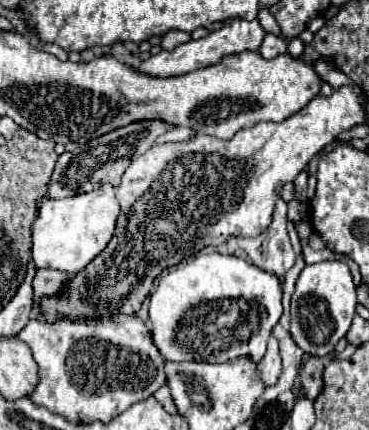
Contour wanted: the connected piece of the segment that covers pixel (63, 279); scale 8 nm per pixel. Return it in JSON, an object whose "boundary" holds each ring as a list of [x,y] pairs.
{"boundary":[[[39,269],[35,279],[33,279],[33,289],[35,289],[35,305],[39,303],[41,295],[55,295],[63,291],[63,285],[67,283],[67,275],[63,271],[55,269]]]}

